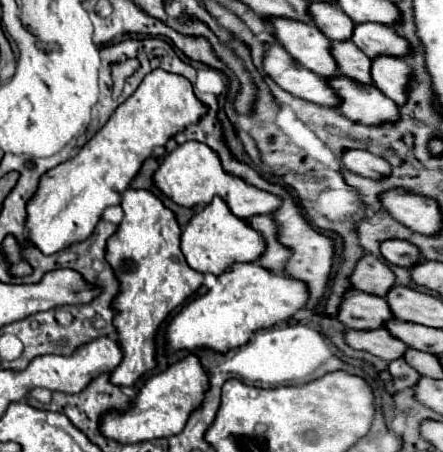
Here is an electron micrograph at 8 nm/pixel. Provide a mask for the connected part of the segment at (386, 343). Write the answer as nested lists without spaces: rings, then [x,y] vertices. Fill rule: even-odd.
[[[350,329],[346,333],[346,343],[352,349],[370,351],[372,355],[382,357],[386,361],[402,359],[402,351],[406,351],[406,347],[408,347],[400,339],[394,339],[394,335],[390,335],[390,331],[386,331],[386,329],[376,329],[376,331]]]

